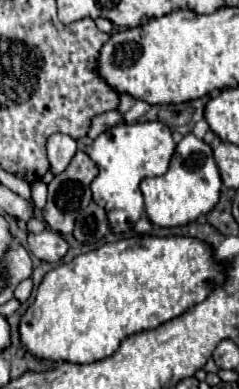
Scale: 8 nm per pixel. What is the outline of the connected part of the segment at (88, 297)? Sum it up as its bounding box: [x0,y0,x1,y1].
[20,234,222,364]

